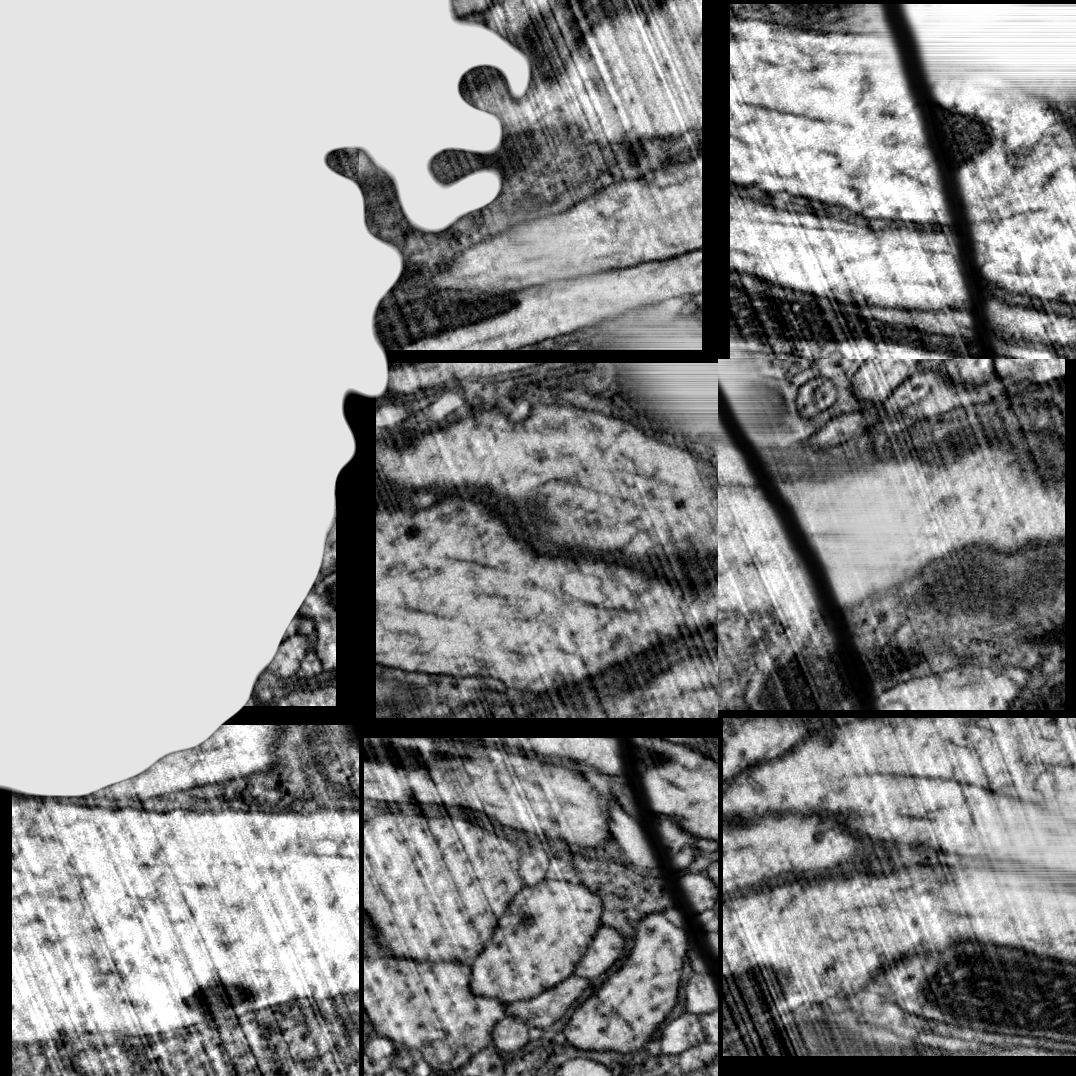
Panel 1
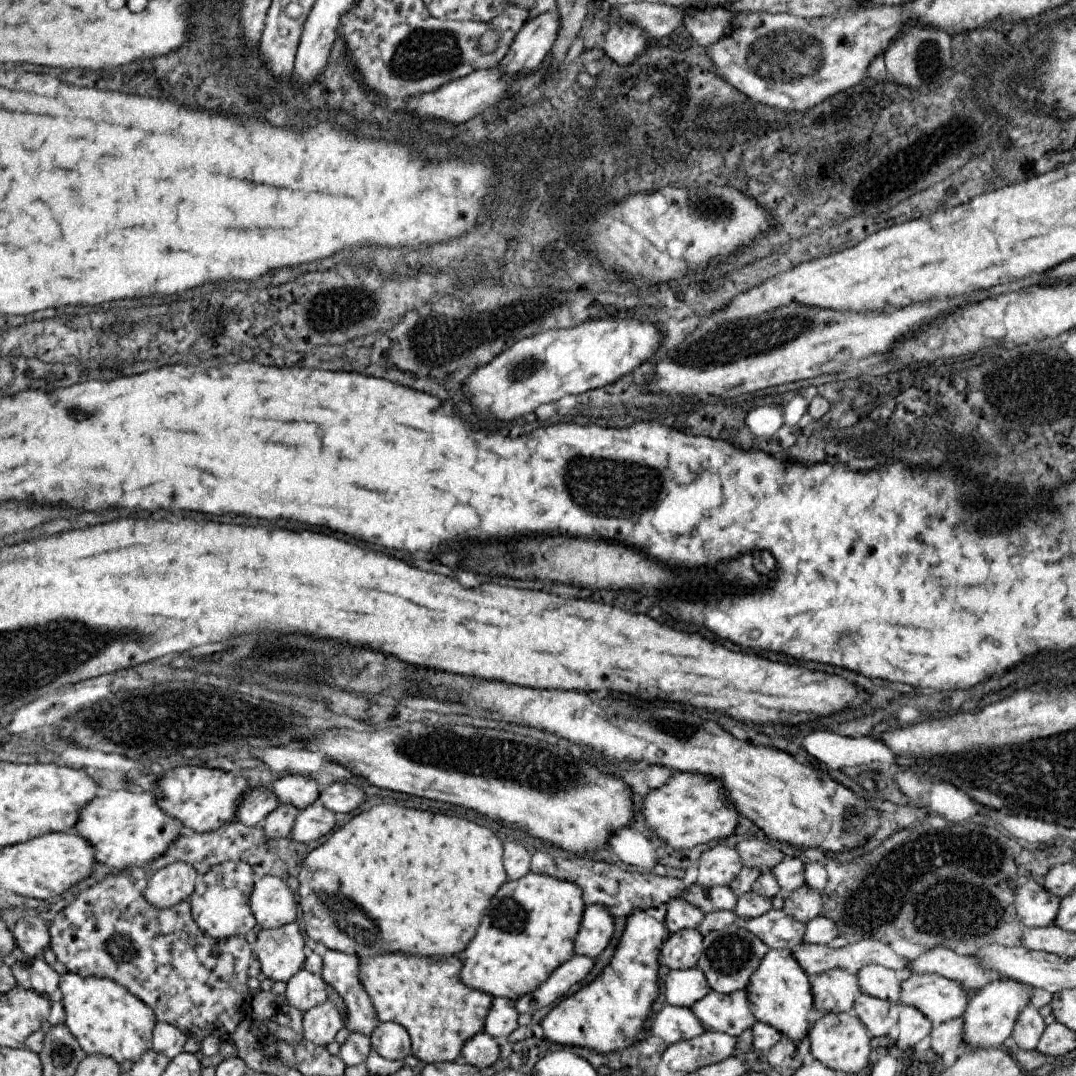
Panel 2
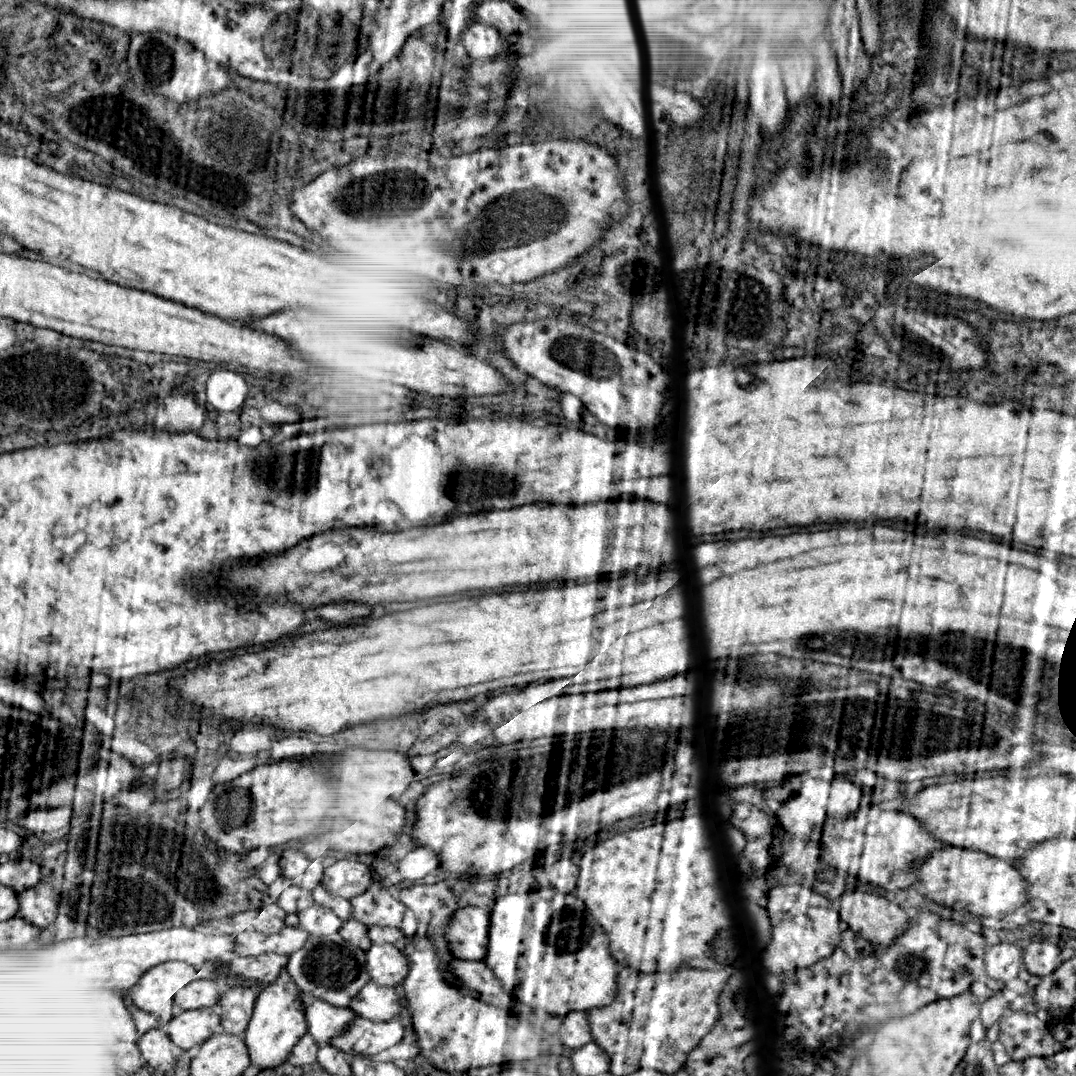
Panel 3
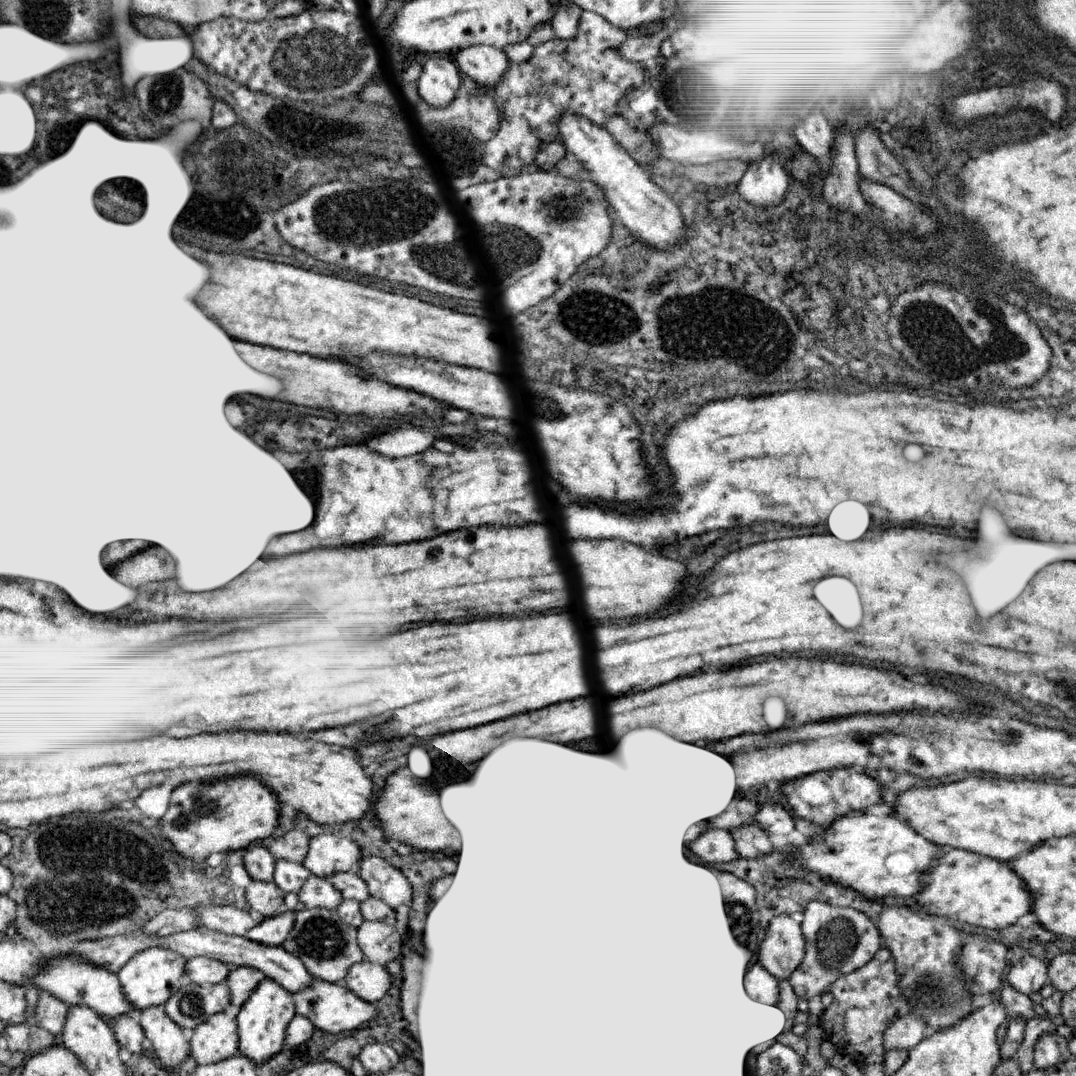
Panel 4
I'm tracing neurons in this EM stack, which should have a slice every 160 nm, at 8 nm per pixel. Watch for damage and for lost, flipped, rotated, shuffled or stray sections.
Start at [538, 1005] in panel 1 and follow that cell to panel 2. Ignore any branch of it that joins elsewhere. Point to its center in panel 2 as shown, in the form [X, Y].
[560, 981]

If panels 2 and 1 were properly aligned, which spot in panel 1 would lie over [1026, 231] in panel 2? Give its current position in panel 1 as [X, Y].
[648, 223]

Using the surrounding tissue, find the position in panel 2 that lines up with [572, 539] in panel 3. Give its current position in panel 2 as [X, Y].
[539, 554]

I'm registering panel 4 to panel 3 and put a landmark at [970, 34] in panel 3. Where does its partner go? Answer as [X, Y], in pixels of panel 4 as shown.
[984, 59]

